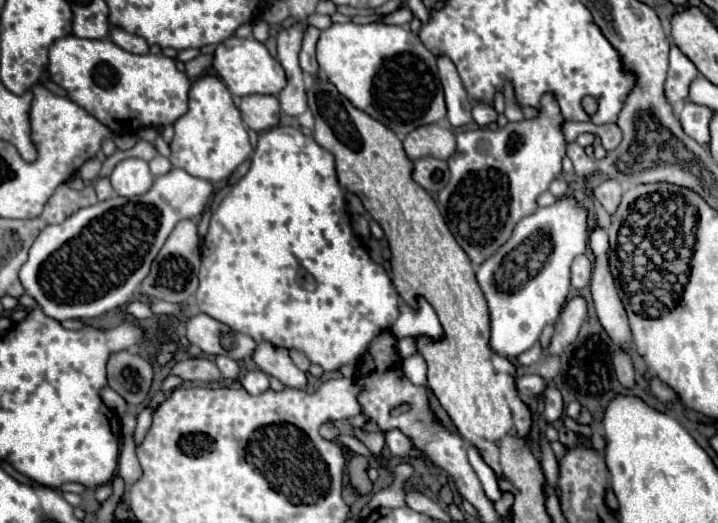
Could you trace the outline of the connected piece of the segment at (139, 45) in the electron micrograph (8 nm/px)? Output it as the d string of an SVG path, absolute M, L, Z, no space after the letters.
M111 28L109 40L113 40L117 46L121 46L123 50L127 50L131 54L149 54L149 44L143 38L133 36L121 28Z

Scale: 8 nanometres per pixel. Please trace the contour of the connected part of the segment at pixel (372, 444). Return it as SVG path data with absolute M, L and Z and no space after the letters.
M355 428L355 436L373 452L373 454L381 454L385 448L385 436L381 432L361 432L359 428Z

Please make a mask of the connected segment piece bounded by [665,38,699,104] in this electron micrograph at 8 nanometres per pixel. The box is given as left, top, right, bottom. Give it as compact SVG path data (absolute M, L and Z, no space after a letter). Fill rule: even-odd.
M669 38L671 54L669 54L669 74L665 82L665 94L671 104L685 102L689 96L689 84L697 78L695 64L673 44L673 38Z

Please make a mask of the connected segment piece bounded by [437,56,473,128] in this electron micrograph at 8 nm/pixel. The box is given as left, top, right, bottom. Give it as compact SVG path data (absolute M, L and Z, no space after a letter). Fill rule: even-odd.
M441 56L441 58L437 58L437 66L439 66L443 90L445 90L447 120L451 124L451 128L461 128L465 124L471 124L473 122L473 116L471 116L473 104L467 98L467 92L461 84L461 78L459 78L453 62L449 58Z

